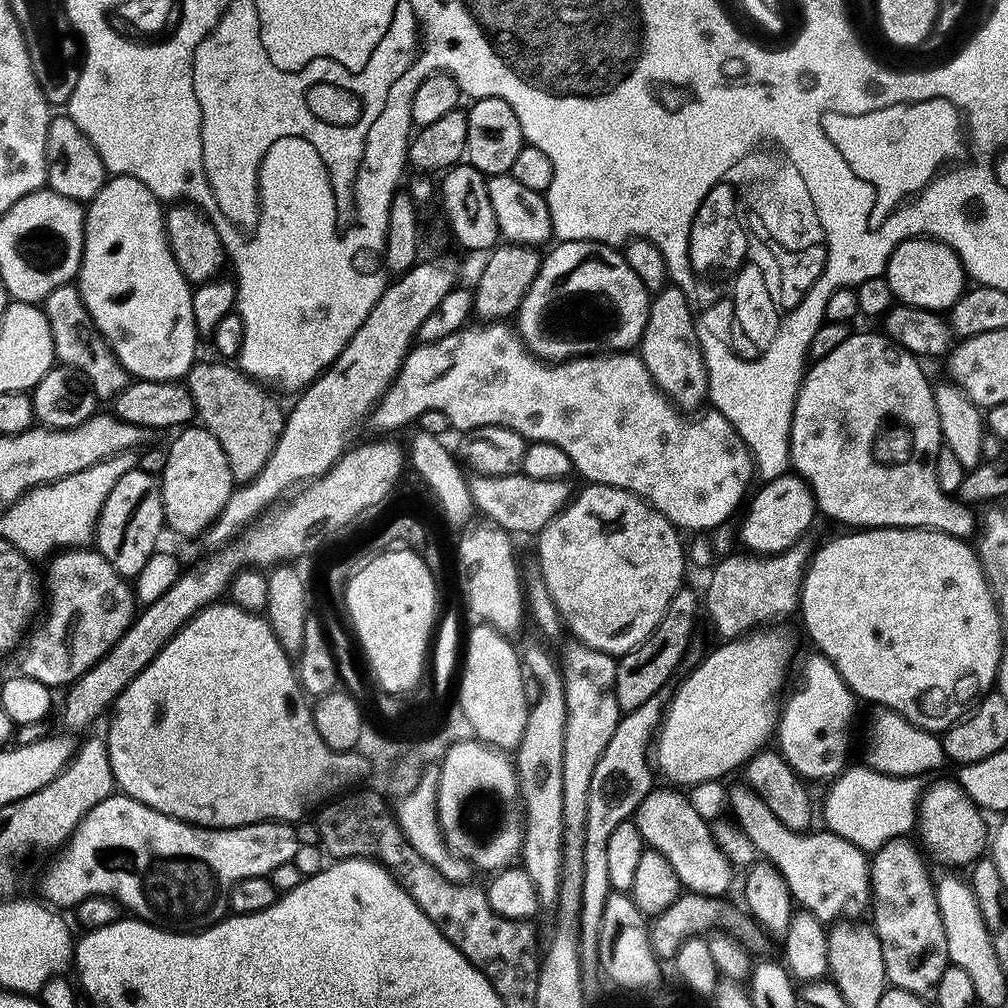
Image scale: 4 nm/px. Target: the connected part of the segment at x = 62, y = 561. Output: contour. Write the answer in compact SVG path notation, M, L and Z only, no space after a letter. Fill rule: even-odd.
M91 547L57 551L48 562L46 611L19 649L18 672L59 690L86 674L122 638L138 615L138 603L133 585Z

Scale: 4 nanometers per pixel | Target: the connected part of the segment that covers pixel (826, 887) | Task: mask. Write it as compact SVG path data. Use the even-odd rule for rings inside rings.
M729 787L726 792L726 804L736 815L735 823L753 843L755 851L775 866L786 882L793 901L803 911L812 914L825 926L841 918L860 918L863 912L865 915L869 911L872 902L870 860L864 850L827 830L795 832L782 826L782 822L774 818L770 806L757 798L751 788L739 787Z

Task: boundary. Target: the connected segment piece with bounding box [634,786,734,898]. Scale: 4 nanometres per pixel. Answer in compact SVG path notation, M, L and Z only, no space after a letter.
M653 787L636 807L636 829L649 849L662 854L670 862L674 874L687 891L697 892L699 896L723 897L723 892L732 888L733 864L716 844L709 821L703 820L698 810L690 806L687 795L675 787L663 787Z

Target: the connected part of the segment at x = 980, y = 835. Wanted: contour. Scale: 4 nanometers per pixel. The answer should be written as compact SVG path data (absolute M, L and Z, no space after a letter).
M940 780L923 789L917 805L918 833L933 858L946 866L967 867L981 857L988 842L983 811L960 788L957 781Z

